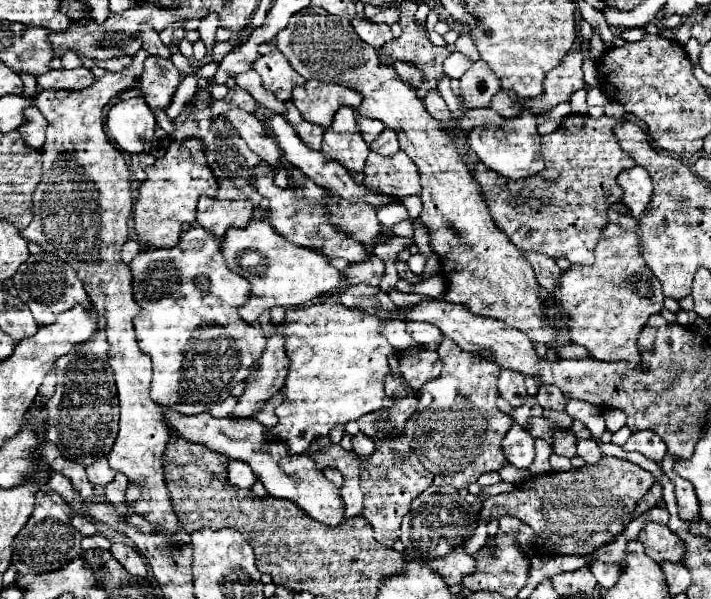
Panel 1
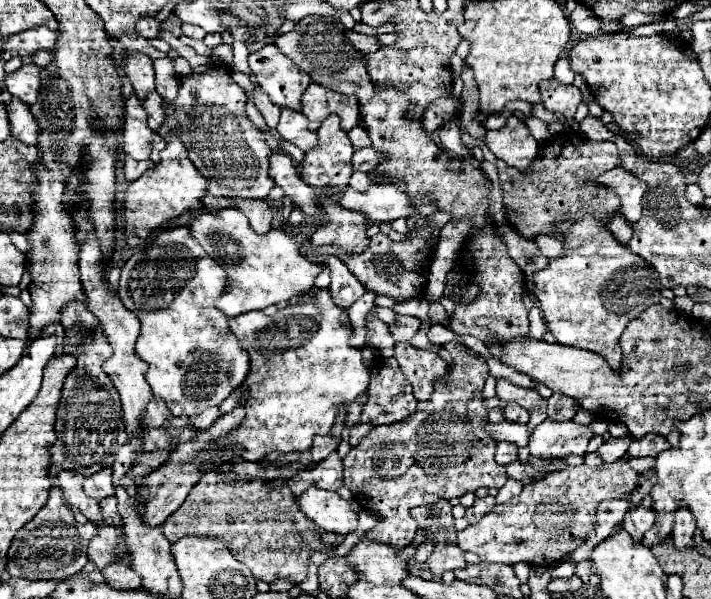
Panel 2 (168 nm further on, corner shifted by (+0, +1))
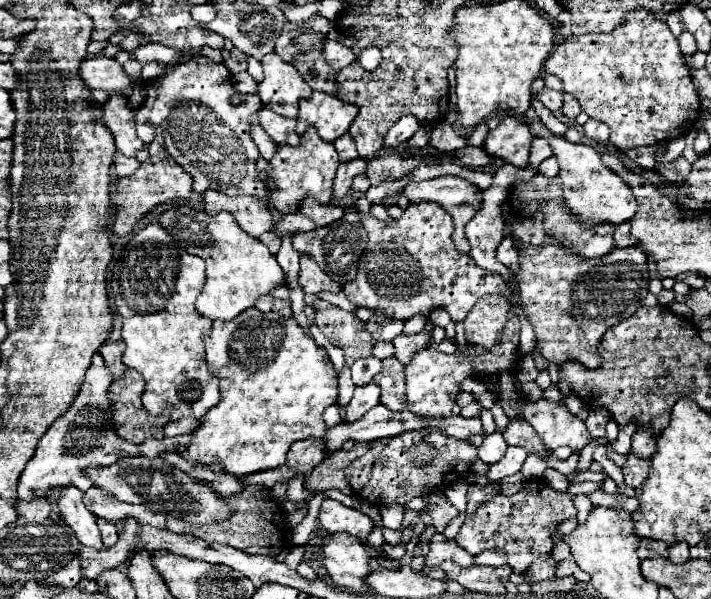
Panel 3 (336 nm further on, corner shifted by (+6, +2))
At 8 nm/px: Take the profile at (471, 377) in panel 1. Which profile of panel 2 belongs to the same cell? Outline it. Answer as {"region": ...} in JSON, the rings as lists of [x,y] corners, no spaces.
{"region":[[[447,344],[445,346],[453,356],[453,368],[449,370],[449,376],[439,380],[435,384],[435,392],[427,402],[419,402],[419,410],[405,422],[391,424],[391,426],[375,426],[363,440],[351,448],[351,452],[343,458],[345,464],[345,486],[355,494],[361,508],[375,512],[377,524],[371,532],[367,532],[367,538],[389,544],[391,548],[403,548],[413,542],[417,522],[409,514],[411,508],[417,504],[433,504],[441,498],[451,500],[459,498],[467,492],[475,492],[481,486],[487,488],[501,488],[507,482],[505,468],[495,462],[495,446],[497,442],[485,432],[487,424],[487,408],[483,406],[483,384],[487,380],[487,362],[485,358],[473,358],[467,354],[467,348],[461,344]]]}

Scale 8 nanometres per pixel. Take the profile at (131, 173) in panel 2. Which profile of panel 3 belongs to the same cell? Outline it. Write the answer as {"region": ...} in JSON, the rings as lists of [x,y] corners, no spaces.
{"region":[[[117,155],[113,159],[115,163],[115,175],[117,177],[129,177],[131,173],[135,173],[139,169],[139,161],[137,159],[129,159],[129,157],[123,157],[123,155]]]}

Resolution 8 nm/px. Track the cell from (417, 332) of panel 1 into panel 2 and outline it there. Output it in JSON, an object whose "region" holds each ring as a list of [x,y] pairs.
{"region":[[[395,316],[393,324],[389,324],[389,332],[397,342],[407,342],[419,332],[421,322],[413,316]]]}

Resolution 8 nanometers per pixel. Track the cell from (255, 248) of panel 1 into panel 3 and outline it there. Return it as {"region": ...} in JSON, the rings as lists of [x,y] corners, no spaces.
{"region":[[[189,207],[169,209],[161,215],[159,223],[173,235],[181,247],[193,255],[199,255],[207,263],[207,283],[203,293],[197,297],[197,311],[209,319],[229,321],[241,311],[255,305],[263,295],[269,295],[273,289],[285,283],[285,273],[279,267],[273,253],[267,245],[251,235],[247,235],[227,211],[209,215],[205,211],[195,211]]]}

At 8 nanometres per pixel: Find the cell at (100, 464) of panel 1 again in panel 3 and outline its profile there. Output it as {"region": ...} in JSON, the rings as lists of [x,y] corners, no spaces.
{"region":[[[95,485],[85,491],[83,503],[97,517],[105,517],[105,519],[113,519],[113,521],[119,521],[123,517],[135,517],[135,519],[141,519],[143,525],[153,525],[153,527],[165,529],[165,515],[163,513],[153,513],[147,505],[123,503],[109,491],[95,487]]]}

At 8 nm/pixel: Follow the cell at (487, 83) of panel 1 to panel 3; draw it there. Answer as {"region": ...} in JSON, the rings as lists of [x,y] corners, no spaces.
{"region":[[[415,115],[401,117],[385,135],[385,147],[403,147],[419,131],[419,119]]]}

